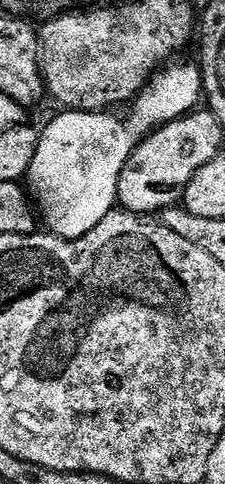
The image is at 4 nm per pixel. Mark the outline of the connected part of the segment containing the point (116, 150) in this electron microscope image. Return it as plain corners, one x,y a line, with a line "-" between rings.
175,62
167,63
158,69
150,77
150,82
142,88
142,91
135,96
131,101
130,107
133,109
128,111
126,116
122,119
114,116
112,112
82,112
74,109
59,111
59,115
54,117
44,128
39,131
36,154
33,155
32,165
26,175
26,188
32,202
37,210
39,219
44,220
45,228
51,235
58,236
62,240
75,240
76,238
83,237
88,231
95,229
96,226
105,218
110,211
115,209
117,205
118,197
118,182
119,175
122,173
123,167
127,164
128,158
133,154
135,147
139,145
139,142
145,140
155,128
162,127
165,123
170,123
173,120
178,120
179,117
185,116
187,113
193,111
201,101
202,91
202,71
201,67
197,64
174,64

